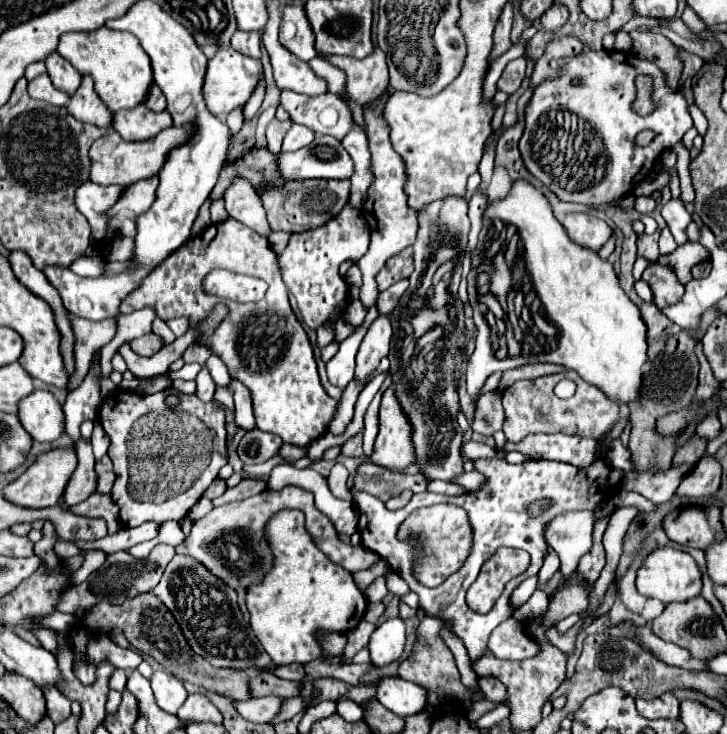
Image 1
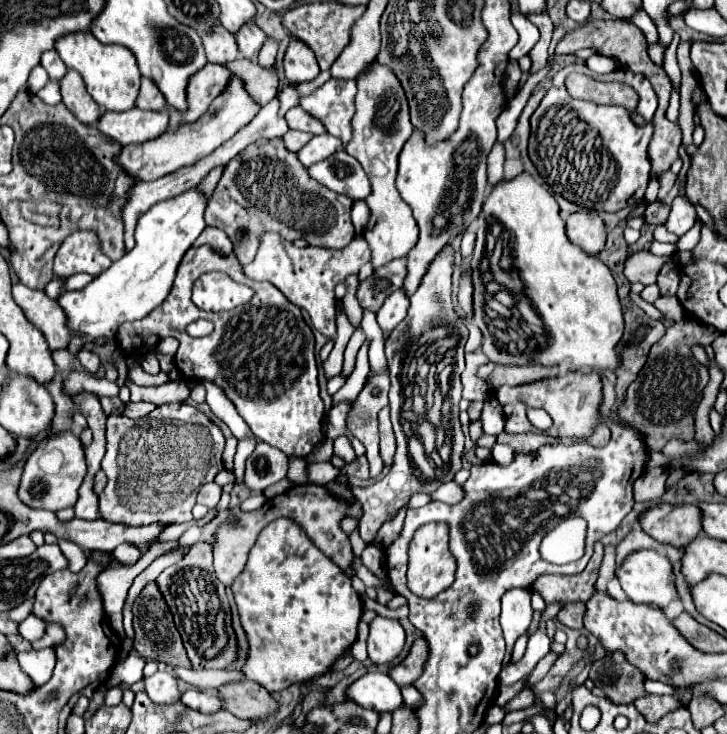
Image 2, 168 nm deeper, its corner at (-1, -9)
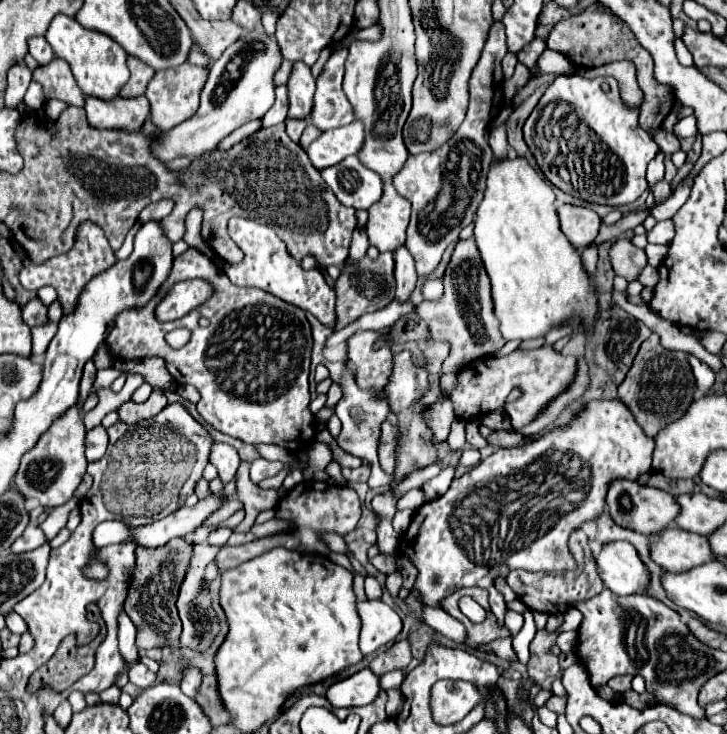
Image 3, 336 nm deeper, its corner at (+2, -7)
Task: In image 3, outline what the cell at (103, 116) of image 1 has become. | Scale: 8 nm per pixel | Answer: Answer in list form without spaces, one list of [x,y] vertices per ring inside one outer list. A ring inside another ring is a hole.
[[[55,57],[47,65],[39,65],[33,71],[33,79],[43,85],[43,91],[49,99],[61,99],[67,105],[75,107],[81,107],[85,103],[85,95],[79,89],[71,67],[59,57]]]

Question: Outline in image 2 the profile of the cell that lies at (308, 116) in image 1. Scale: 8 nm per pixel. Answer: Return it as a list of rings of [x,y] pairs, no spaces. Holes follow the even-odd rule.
[[[292,107],[286,113],[286,121],[288,121],[290,129],[306,131],[306,133],[312,133],[312,135],[324,135],[326,133],[326,127],[318,119],[314,119],[312,115],[308,115],[302,107]]]

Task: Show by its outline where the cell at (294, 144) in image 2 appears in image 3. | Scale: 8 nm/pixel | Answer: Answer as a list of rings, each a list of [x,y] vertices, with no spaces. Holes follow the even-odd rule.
[[[309,123],[309,125],[307,125],[307,129],[305,129],[305,131],[303,131],[303,135],[301,135],[301,147],[303,147],[303,149],[305,149],[305,147],[309,147],[309,145],[319,137],[319,135],[321,135],[321,131],[319,131],[315,125],[311,125],[311,123]]]

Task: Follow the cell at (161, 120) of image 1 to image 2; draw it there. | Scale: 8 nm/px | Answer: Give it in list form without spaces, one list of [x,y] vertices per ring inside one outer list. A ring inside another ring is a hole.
[[[134,107],[132,111],[124,113],[104,113],[98,121],[98,129],[120,145],[130,145],[156,139],[168,131],[168,123],[170,115],[166,111],[154,113]]]

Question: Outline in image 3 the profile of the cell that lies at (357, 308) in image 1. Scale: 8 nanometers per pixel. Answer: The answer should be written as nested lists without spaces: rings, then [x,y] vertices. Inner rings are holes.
[[[355,229],[353,231],[353,241],[351,241],[351,255],[349,259],[361,259],[369,249],[369,241],[367,241],[367,233],[365,229]]]

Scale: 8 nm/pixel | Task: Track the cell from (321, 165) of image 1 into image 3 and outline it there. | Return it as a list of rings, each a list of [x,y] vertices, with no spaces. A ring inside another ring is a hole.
[[[347,157],[341,165],[321,171],[321,177],[331,187],[335,197],[351,209],[369,209],[383,195],[381,177],[367,169],[359,157]]]

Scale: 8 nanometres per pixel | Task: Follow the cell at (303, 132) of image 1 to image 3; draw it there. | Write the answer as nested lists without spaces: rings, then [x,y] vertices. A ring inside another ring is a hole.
[[[353,121],[339,129],[325,131],[317,141],[307,147],[307,155],[313,161],[315,169],[327,169],[341,163],[349,155],[357,155],[363,147],[365,131],[361,121]]]

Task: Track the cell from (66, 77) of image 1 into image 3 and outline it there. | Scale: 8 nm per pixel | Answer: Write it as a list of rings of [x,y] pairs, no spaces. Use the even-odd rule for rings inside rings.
[[[31,37],[27,43],[29,43],[29,53],[33,55],[33,59],[39,65],[45,65],[45,63],[49,63],[55,57],[51,45],[43,37]]]

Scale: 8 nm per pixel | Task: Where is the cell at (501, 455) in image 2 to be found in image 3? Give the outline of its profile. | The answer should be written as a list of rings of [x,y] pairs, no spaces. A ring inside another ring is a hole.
[[[469,421],[467,427],[465,427],[465,431],[467,431],[467,443],[469,443],[471,447],[481,449],[481,447],[487,445],[485,437],[481,437],[481,433],[479,433],[479,425],[477,425],[477,423],[471,423],[471,421]]]

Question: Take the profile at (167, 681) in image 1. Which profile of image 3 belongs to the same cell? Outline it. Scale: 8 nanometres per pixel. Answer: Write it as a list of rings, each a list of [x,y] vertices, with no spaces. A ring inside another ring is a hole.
[[[135,663],[129,669],[129,681],[135,683],[137,687],[141,687],[141,689],[147,689],[155,683],[155,673],[151,673],[143,663]]]

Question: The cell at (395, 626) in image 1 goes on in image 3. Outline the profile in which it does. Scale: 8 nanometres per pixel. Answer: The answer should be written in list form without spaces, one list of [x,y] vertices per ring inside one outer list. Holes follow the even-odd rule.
[[[359,601],[357,613],[361,619],[361,639],[359,647],[363,655],[371,655],[383,645],[387,645],[391,639],[395,639],[401,631],[401,619],[399,615],[385,605],[383,601]]]

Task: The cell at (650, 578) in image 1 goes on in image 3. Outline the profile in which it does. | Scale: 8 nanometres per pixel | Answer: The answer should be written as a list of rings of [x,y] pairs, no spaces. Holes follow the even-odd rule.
[[[627,541],[605,543],[601,553],[595,555],[595,561],[601,581],[617,595],[639,593],[639,589],[649,583],[647,567]]]

